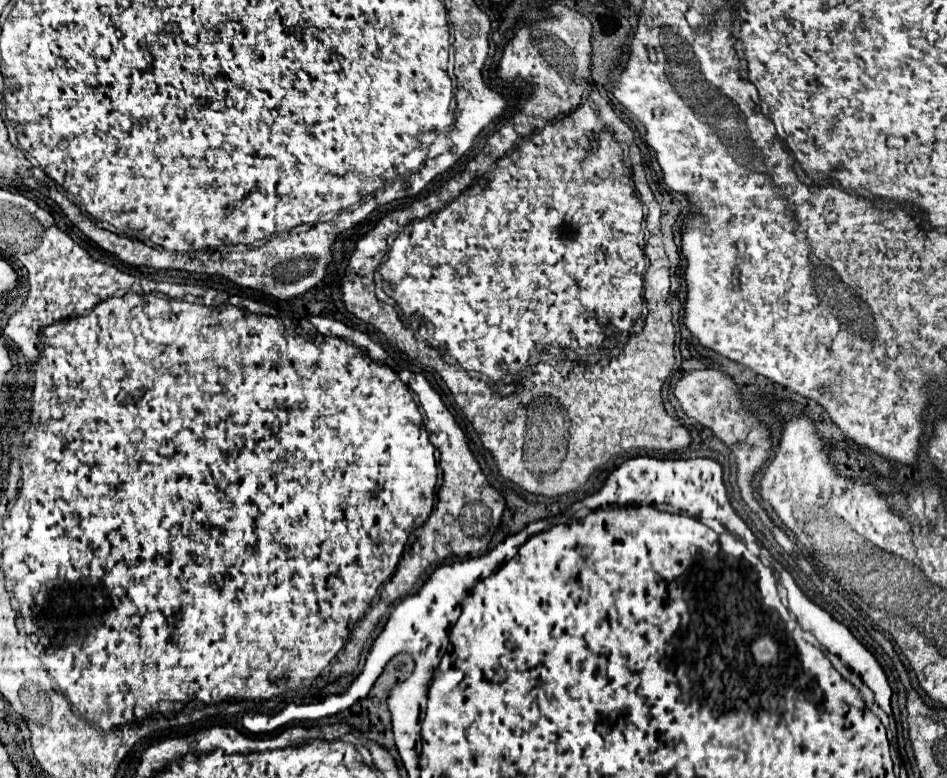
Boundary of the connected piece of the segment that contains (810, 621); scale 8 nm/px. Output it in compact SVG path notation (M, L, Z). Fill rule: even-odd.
M782 570L782 572L778 572L778 574L780 574L780 586L786 588L786 592L790 592L788 610L796 616L800 628L806 632L810 632L810 634L814 634L814 638L825 646L830 654L838 656L854 674L858 674L858 676L868 684L868 688L874 692L876 704L878 704L888 716L892 716L892 710L890 710L890 696L892 696L892 690L890 690L888 680L886 680L886 674L882 672L882 668L880 668L880 664L876 662L876 658L852 636L852 632L850 632L844 624L836 622L826 610L822 610L822 608L816 606L808 596L804 596L802 590L800 590L800 588L794 584L794 580L788 576L788 572Z

